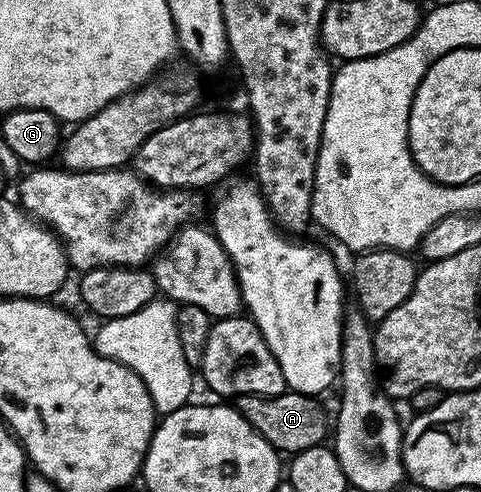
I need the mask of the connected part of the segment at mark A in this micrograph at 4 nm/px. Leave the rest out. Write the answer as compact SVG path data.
M288 389L281 392L280 395L240 395L237 399L237 406L241 417L245 417L245 421L249 421L249 425L253 425L253 429L257 429L257 433L261 433L261 437L265 437L265 441L269 441L269 445L273 445L280 453L292 456L296 455L298 451L320 446L326 440L323 439L326 435L328 438L329 411L327 415L326 409L319 402L318 398Z

